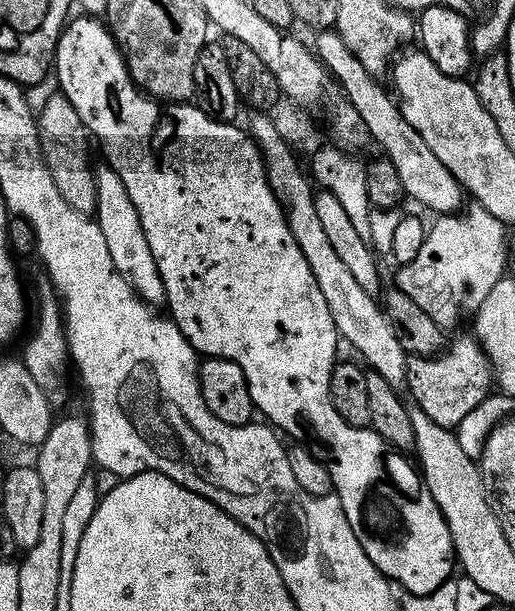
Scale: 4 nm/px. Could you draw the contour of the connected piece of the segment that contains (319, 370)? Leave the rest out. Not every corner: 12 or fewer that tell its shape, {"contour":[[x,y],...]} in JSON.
{"contour":[[99,17],[54,78],[197,355],[330,472],[389,582],[453,577],[401,451],[338,416],[338,335],[247,129],[132,81]]}

